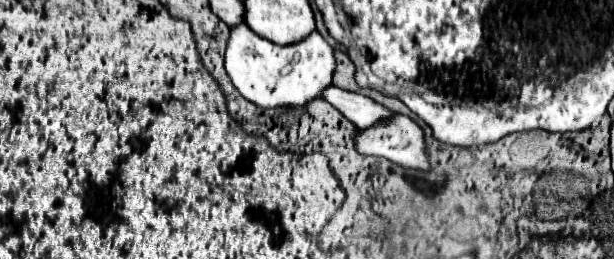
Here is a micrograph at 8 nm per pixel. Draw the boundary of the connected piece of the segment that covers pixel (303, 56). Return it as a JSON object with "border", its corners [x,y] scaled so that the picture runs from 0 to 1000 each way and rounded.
{"border":[[[401,89],[375,112],[375,158],[368,189],[365,259],[381,336],[404,390],[423,413],[466,413],[489,421],[511,382],[521,382],[534,328],[544,328],[544,189],[528,143],[511,120],[505,143],[482,174],[456,181],[430,143],[420,143]]]}

